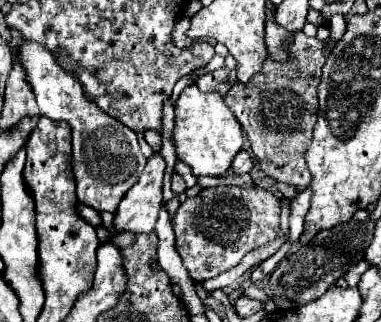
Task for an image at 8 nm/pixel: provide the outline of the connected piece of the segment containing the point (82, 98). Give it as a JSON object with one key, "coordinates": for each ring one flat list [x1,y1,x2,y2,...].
{"coordinates":[[24,40,16,50,16,60,20,62,26,82,30,84,40,114,52,120,66,120,72,126,72,172,76,176,76,194,78,200,86,206,92,206,98,212,116,212,116,204,122,200,124,192,136,184,140,178,146,158,140,152,136,132,124,128,120,120,100,112,92,100,86,98,82,84,72,74,64,72,52,52,42,44]]}

